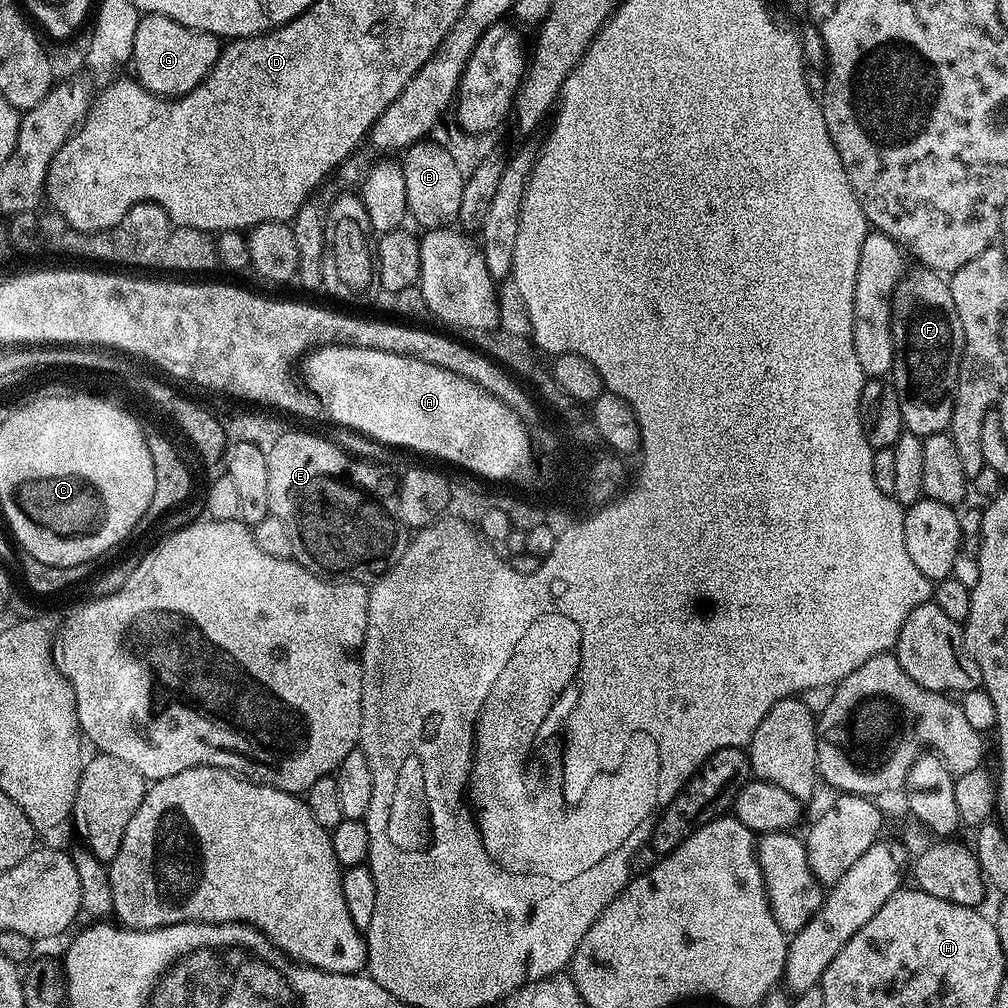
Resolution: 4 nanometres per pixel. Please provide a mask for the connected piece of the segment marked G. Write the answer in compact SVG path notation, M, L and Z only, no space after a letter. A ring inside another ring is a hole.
M149 12L141 15L138 30L134 30L134 50L130 68L133 68L135 79L139 84L159 98L179 98L190 90L204 83L211 73L214 62L218 62L222 47L221 37L209 32L199 32L190 26L182 26L182 22L174 22L174 18L166 18L162 12Z

